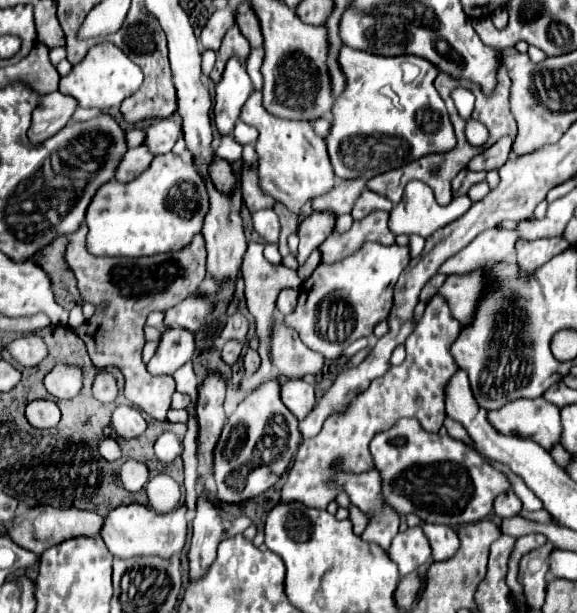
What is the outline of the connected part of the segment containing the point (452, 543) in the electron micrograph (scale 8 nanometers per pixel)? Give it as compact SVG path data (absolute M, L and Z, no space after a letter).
M423 523L423 533L427 535L433 551L435 561L445 561L447 557L453 557L453 553L459 549L459 539L453 527L449 525L429 525Z

